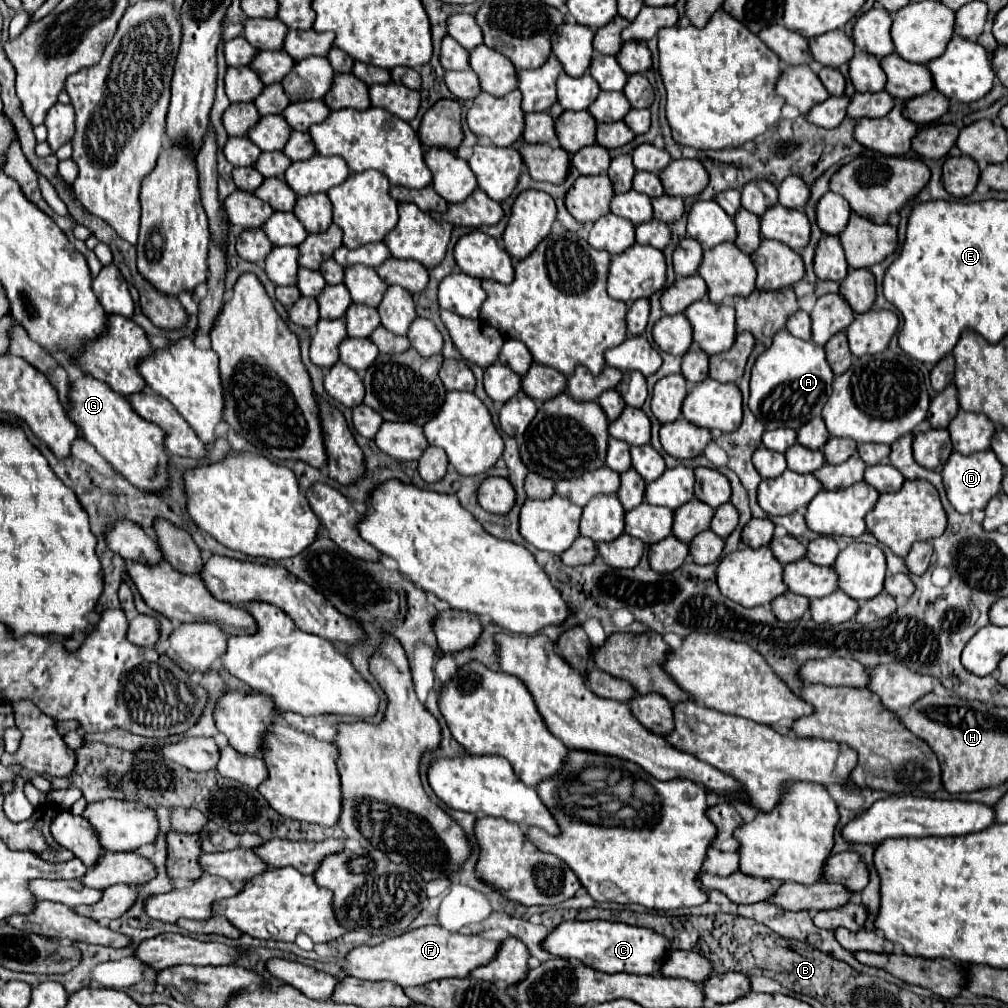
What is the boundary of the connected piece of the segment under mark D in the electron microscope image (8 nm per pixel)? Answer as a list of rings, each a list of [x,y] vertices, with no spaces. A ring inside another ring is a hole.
[[[991,449],[977,451],[971,455],[961,455],[959,451],[953,451],[941,469],[943,487],[945,487],[949,503],[959,513],[971,513],[973,509],[985,509],[989,499],[1001,491],[1003,471],[1005,471],[1003,465],[999,463],[999,459],[995,457],[995,453]]]

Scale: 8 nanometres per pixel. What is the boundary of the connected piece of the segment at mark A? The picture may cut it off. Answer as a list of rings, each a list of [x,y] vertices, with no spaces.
[[[781,329],[773,337],[771,347],[767,347],[755,359],[751,371],[749,409],[765,425],[765,429],[791,427],[797,431],[803,423],[807,423],[815,415],[821,415],[831,395],[833,377],[835,375],[825,359],[823,347],[811,341],[801,341],[789,331]]]

